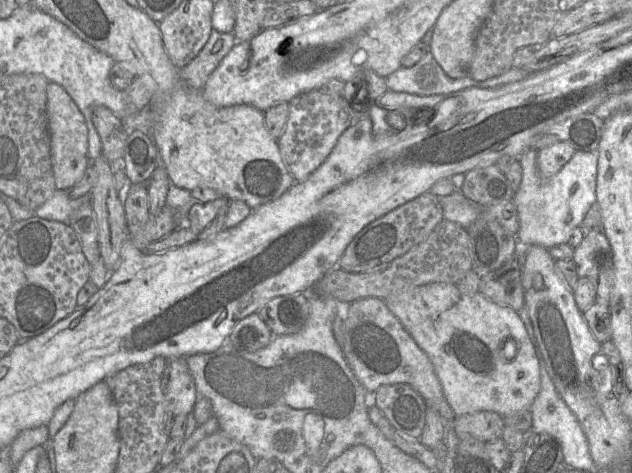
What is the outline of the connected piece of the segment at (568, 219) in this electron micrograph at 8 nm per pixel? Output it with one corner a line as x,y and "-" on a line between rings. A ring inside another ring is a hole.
577,150
572,158
551,178
542,179
537,168
537,153
526,151
517,161
523,175
512,202
515,204
520,228
518,241
527,245
539,245
546,249
568,243
573,230
579,227
587,211
596,202
598,153

